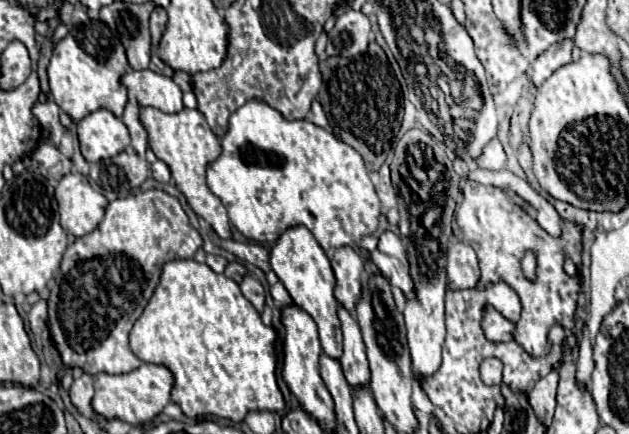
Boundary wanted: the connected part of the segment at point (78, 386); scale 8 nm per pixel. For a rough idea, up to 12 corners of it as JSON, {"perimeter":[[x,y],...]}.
{"perimeter":[[83,373],[69,389],[73,405],[85,417],[95,417],[91,409],[93,379]]}

